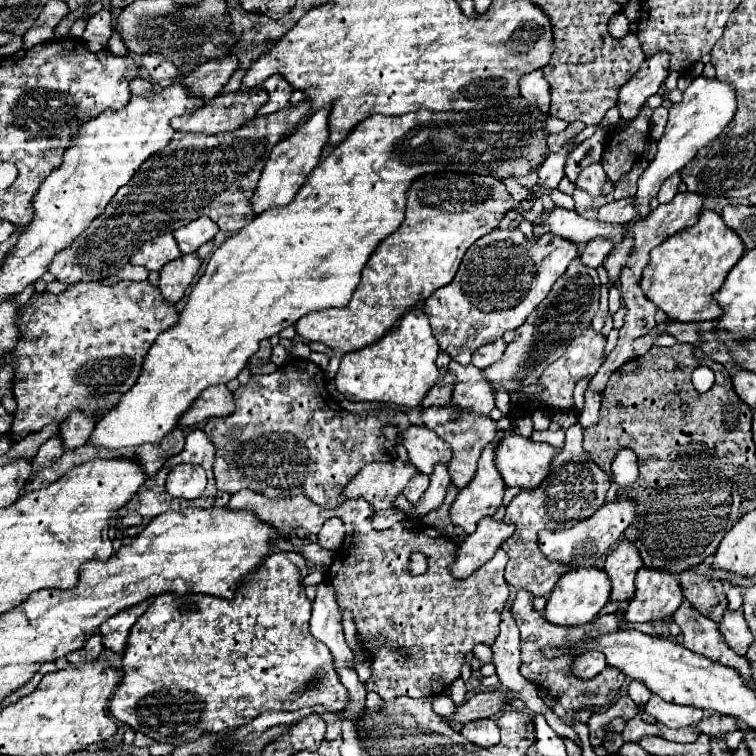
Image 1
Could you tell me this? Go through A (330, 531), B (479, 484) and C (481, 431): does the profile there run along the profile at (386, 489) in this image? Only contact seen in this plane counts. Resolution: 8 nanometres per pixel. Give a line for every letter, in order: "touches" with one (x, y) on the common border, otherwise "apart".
A: apart
B: apart
C: apart

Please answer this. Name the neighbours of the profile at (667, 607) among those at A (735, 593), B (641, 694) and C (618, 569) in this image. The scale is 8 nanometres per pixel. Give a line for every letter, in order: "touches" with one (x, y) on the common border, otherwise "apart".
A: apart
B: apart
C: touches (634, 583)

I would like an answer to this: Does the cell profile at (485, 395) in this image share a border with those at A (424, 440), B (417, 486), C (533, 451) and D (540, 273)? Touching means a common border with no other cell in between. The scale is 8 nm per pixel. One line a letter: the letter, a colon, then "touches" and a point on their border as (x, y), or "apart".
A: apart
B: apart
C: apart
D: touches (460, 363)

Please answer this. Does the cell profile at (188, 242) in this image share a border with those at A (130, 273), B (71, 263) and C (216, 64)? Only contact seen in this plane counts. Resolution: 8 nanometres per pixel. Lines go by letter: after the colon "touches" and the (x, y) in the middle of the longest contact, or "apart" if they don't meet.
A: apart
B: touches (195, 219)
C: apart

